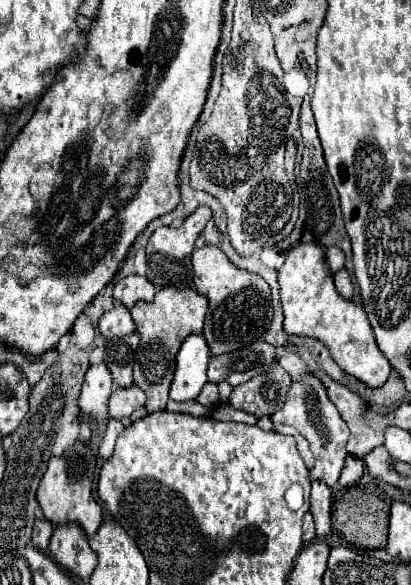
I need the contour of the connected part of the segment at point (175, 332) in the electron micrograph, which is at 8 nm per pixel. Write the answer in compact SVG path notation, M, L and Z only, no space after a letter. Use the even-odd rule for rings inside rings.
M165 287L161 289L151 303L139 301L133 305L131 315L135 321L135 327L141 335L137 361L135 361L135 383L147 393L149 401L145 405L147 413L163 411L169 399L169 387L175 373L175 357L177 349L181 347L181 341L189 337L191 333L201 333L203 319L207 313L207 297L193 291L193 289L173 289Z

